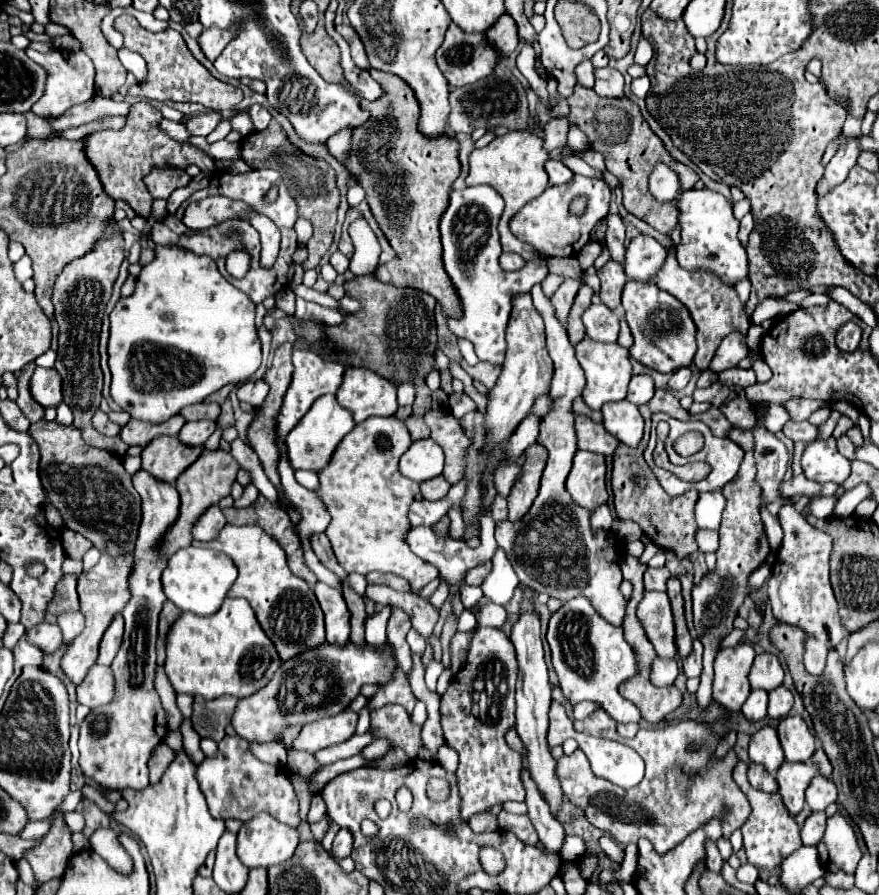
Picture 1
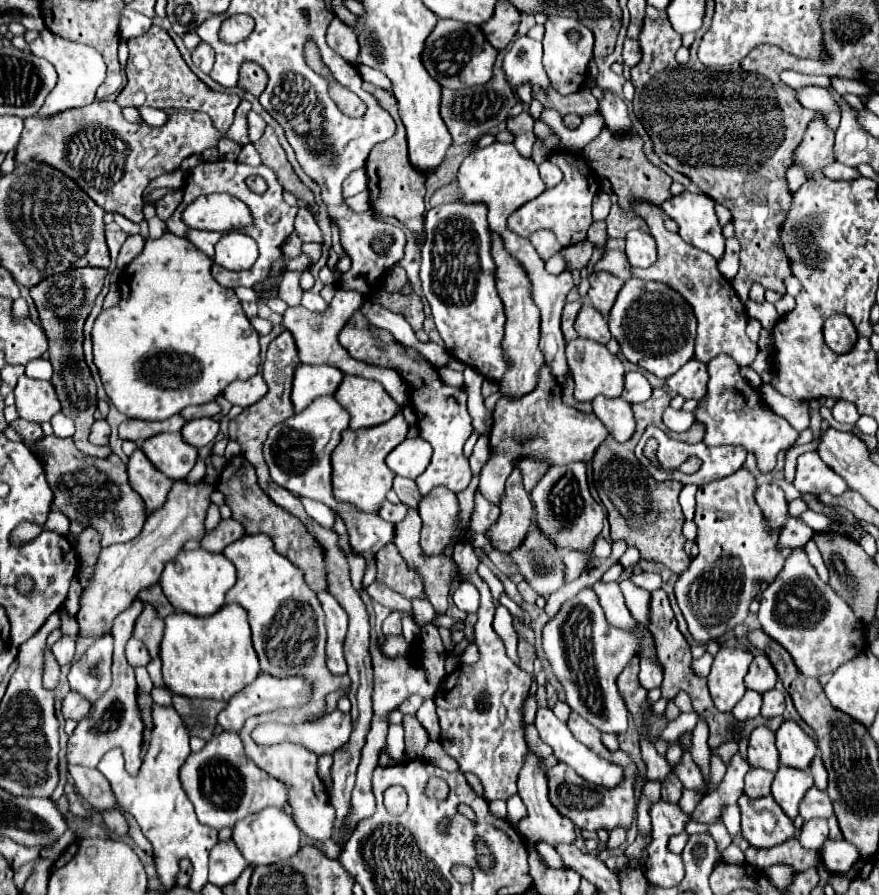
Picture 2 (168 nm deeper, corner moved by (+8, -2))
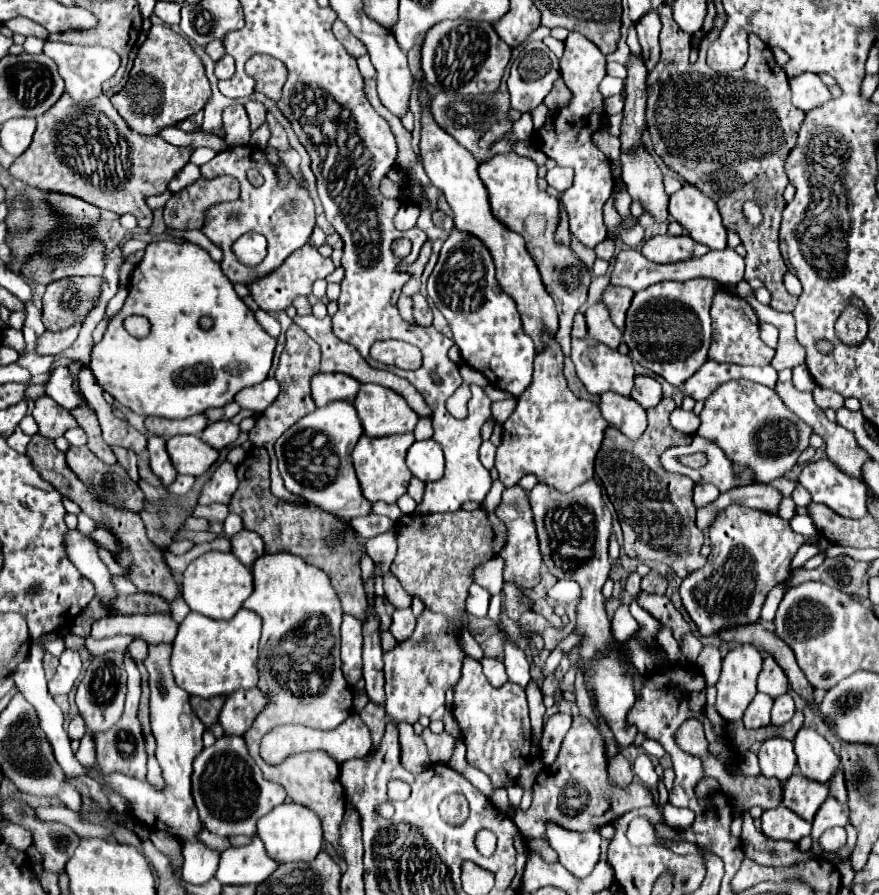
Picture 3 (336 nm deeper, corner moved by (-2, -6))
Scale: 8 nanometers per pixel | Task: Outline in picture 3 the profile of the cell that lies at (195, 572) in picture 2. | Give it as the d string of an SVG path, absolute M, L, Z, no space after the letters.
M206 552L192 560L182 574L182 592L190 610L216 620L232 618L242 608L244 600L252 594L252 590L252 570L246 568L232 552Z

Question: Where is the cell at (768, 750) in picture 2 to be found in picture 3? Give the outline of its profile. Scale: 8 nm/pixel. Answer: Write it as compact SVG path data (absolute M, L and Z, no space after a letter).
M770 738L762 742L758 760L760 760L760 772L766 778L778 778L780 782L786 782L796 770L794 744L784 738Z

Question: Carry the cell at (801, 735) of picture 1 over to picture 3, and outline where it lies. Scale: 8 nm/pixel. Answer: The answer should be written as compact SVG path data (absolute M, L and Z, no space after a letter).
M802 728L796 734L794 750L798 756L800 774L810 780L828 782L840 768L838 754L832 750L828 740L812 728Z

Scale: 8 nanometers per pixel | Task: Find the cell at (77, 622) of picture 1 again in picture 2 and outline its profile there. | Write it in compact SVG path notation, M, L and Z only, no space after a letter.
M64 634L54 646L52 646L52 652L54 652L54 658L58 660L58 664L72 664L72 656L74 656L74 636L68 636Z

